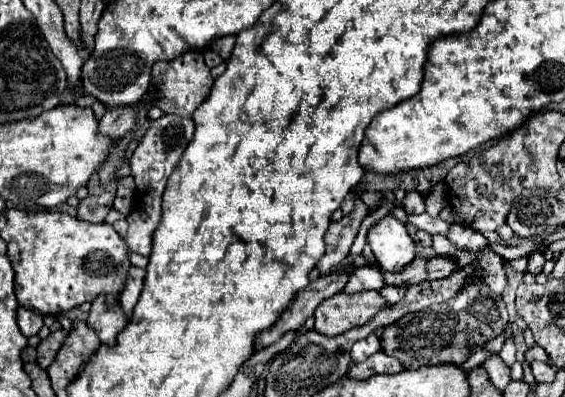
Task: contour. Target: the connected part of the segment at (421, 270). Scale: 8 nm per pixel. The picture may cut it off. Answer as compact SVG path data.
M417 256L413 260L413 264L409 264L409 268L405 268L405 272L385 272L385 284L421 284L427 280L427 256Z

